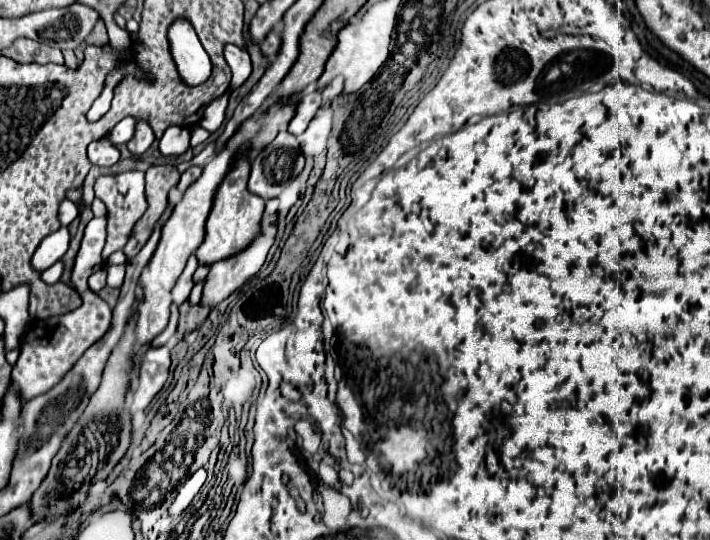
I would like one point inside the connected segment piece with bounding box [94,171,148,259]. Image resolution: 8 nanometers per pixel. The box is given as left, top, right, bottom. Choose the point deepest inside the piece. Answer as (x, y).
(123, 194)

